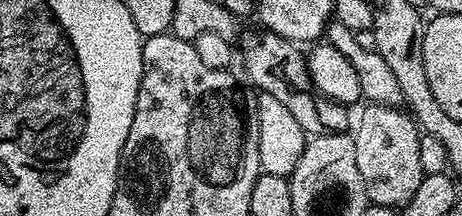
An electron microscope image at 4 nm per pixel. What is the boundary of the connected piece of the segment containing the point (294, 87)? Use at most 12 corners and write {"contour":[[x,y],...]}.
{"contour":[[238,41],[257,90],[274,95],[305,134],[345,132],[349,110],[316,92],[293,42]]}

